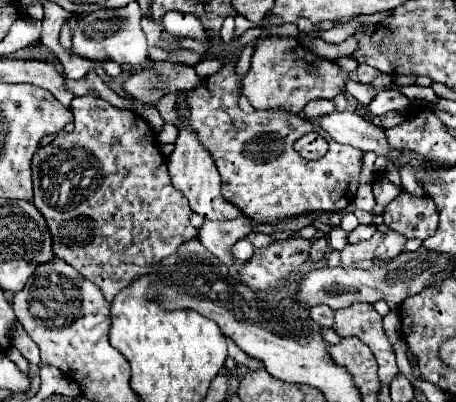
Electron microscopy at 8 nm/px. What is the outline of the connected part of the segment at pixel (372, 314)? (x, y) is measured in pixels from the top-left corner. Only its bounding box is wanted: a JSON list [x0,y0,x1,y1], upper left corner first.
[333,303,399,385]

